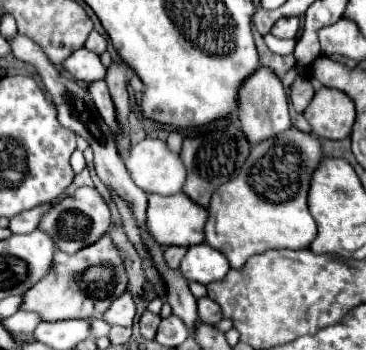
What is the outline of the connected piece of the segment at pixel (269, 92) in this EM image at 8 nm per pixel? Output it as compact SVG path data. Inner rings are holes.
M257 67L257 73L249 75L243 81L241 93L237 97L237 111L241 119L241 129L247 135L249 143L255 145L257 141L265 141L281 131L287 131L291 127L291 117L289 117L289 103L287 103L287 93L281 85L281 79L275 75L273 69L269 67Z

